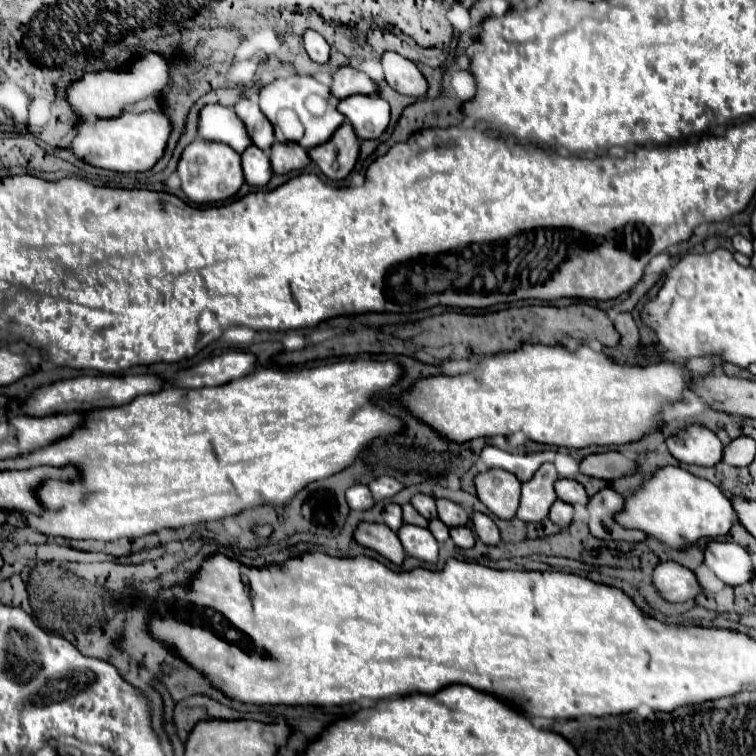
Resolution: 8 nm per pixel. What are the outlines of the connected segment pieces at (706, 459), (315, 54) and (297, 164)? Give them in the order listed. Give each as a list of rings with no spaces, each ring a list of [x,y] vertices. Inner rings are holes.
[[[690,426],[676,436],[666,440],[670,454],[684,462],[696,466],[714,466],[722,460],[722,442],[702,426]]]
[[[306,30],[304,34],[304,46],[306,46],[306,52],[310,54],[310,58],[314,62],[328,62],[328,56],[330,56],[330,46],[328,42],[316,32],[316,30]]]
[[[274,142],[270,148],[270,166],[276,174],[288,174],[292,170],[302,170],[310,162],[306,150],[294,142]]]

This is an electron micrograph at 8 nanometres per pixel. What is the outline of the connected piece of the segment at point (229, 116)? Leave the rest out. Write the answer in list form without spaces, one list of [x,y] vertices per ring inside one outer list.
[[[206,104],[198,116],[198,136],[206,142],[220,142],[236,152],[246,150],[250,146],[250,138],[242,120],[236,116],[232,108],[220,104]]]

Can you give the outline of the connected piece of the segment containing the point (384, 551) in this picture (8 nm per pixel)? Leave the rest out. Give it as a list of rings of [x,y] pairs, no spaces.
[[[362,522],[354,532],[354,540],[360,546],[378,552],[380,556],[384,556],[386,560],[390,560],[396,566],[400,566],[406,558],[402,544],[398,542],[396,532],[392,532],[386,524],[366,524],[366,522]]]

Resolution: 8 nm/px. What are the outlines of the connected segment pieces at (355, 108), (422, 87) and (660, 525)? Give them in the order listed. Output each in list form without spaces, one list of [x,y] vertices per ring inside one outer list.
[[[354,94],[352,98],[340,100],[336,108],[350,120],[360,140],[380,138],[390,122],[390,106],[378,94]]]
[[[384,52],[382,68],[384,68],[386,82],[398,94],[410,96],[410,94],[424,94],[428,90],[428,82],[420,74],[416,64],[396,52]]]
[[[664,466],[636,494],[626,496],[626,512],[618,514],[618,522],[626,528],[644,530],[648,536],[658,538],[668,546],[684,548],[684,544],[694,544],[698,538],[728,534],[734,516],[732,502],[716,484],[698,478],[680,466]]]

